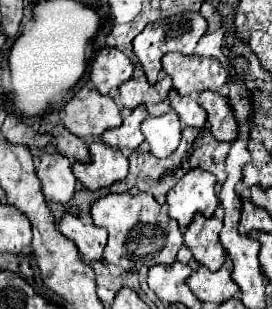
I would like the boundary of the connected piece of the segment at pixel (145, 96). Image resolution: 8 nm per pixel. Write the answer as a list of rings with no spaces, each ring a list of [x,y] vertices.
[[[168,75],[158,79],[158,83],[154,83],[154,85],[150,85],[146,81],[146,77],[128,79],[124,85],[120,85],[120,101],[128,109],[146,105],[148,113],[152,117],[158,117],[172,109],[168,103],[170,89],[172,89],[172,79],[168,79]]]

